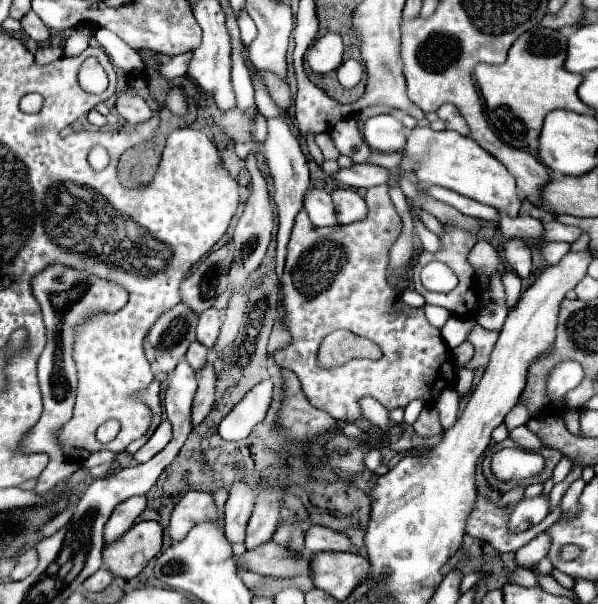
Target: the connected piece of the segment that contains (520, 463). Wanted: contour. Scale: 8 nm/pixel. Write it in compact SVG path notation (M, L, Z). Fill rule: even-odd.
M503 448L493 454L493 474L499 480L525 480L543 470L543 456L523 448Z

